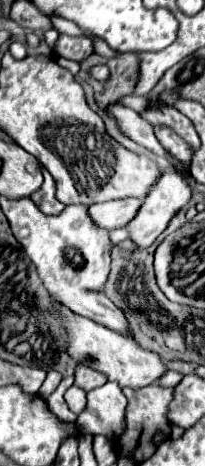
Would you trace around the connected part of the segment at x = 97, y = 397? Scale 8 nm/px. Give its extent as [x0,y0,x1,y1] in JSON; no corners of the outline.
[76,381,126,441]

